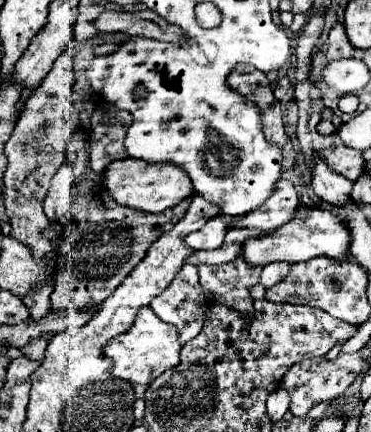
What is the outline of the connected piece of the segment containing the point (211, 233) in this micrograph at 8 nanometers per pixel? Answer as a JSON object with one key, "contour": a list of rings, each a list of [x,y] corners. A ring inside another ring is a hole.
{"contour":[[[218,215],[214,219],[208,219],[206,225],[200,231],[194,231],[186,235],[186,245],[192,249],[214,249],[218,243],[222,243],[226,229],[230,227],[232,217],[228,215]]]}

